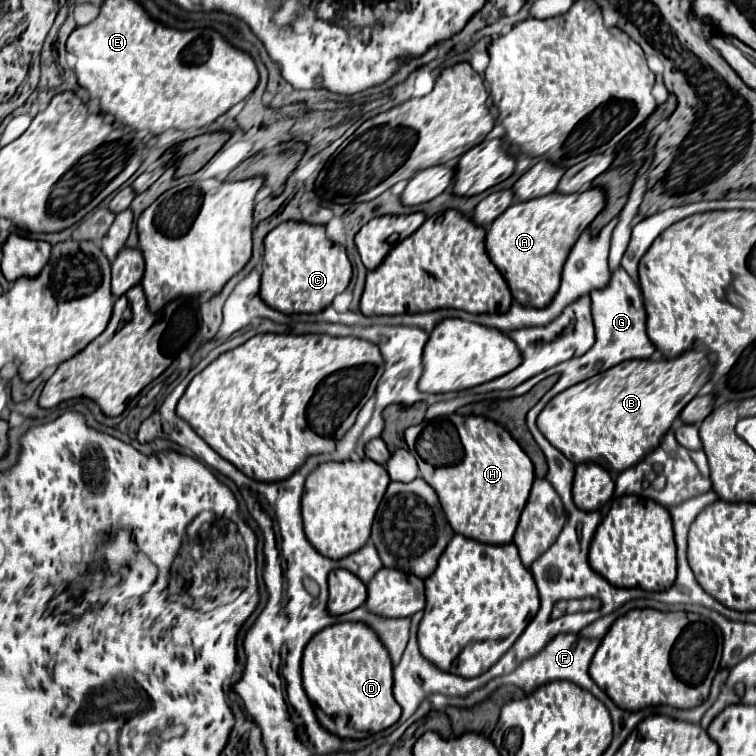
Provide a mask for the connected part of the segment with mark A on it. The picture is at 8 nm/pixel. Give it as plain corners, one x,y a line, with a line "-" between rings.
589,188
575,194
547,194
537,200
511,204
489,228
485,236
485,248
491,262
503,274
513,298
527,308
547,306
561,282
561,268
569,256
569,250
581,236
581,232
603,210
605,194
599,188

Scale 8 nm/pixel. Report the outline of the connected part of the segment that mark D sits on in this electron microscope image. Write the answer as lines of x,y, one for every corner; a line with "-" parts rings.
341,622
337,626
329,626
327,630
321,630
311,638
303,652
301,660
301,676
303,676
303,688
309,696
315,716
319,724
339,736
339,738
351,738
361,740
371,734
377,734
389,726
393,726
401,716
401,706
393,698
393,676
391,676
391,660
385,650
385,646
375,638
375,632
369,626
363,626
361,622

